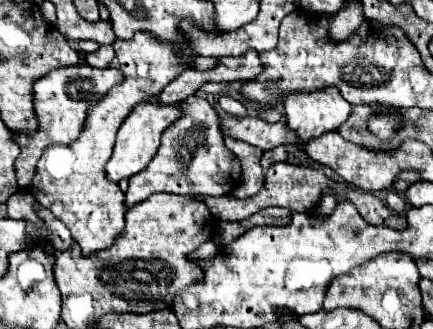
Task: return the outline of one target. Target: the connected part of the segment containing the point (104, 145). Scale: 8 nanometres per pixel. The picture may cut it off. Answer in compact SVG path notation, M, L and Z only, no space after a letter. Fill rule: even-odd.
M136 32L130 40L116 40L112 48L116 56L110 66L118 68L124 80L110 88L110 94L106 94L102 102L90 106L82 134L76 138L76 142L70 146L50 146L44 150L30 186L32 196L68 226L72 238L80 244L82 254L94 254L112 246L114 238L118 238L118 234L124 230L124 192L116 182L106 178L104 170L112 156L114 138L120 124L136 104L154 94L160 94L168 82L172 82L192 64L190 58L178 58L170 42L160 42L150 32Z

